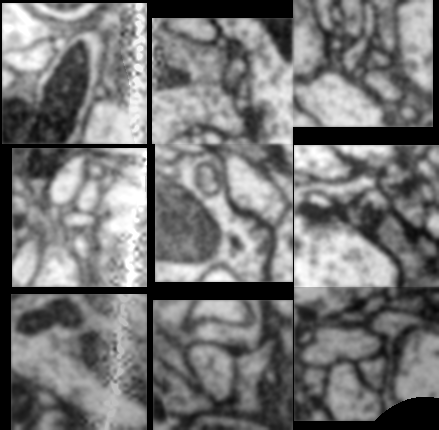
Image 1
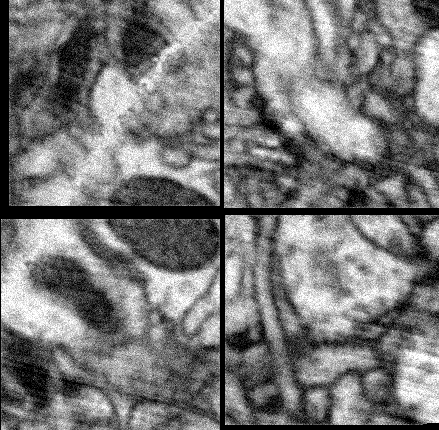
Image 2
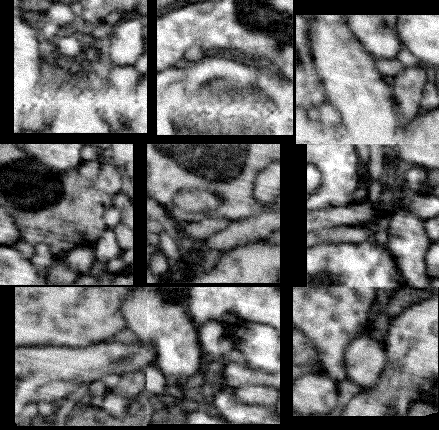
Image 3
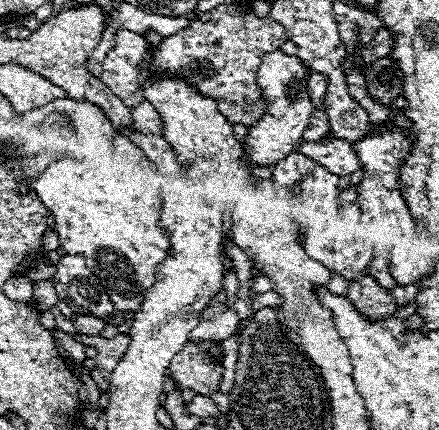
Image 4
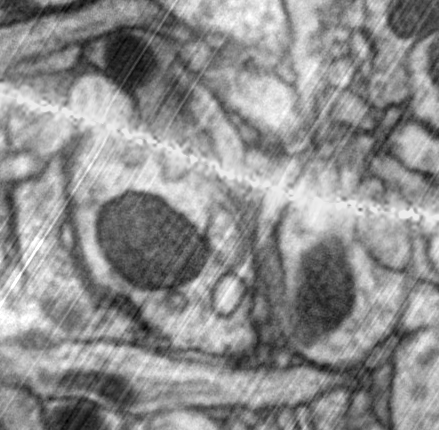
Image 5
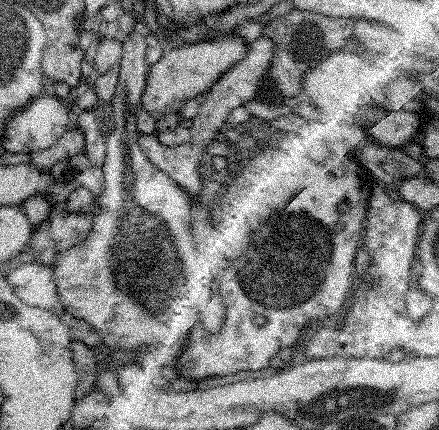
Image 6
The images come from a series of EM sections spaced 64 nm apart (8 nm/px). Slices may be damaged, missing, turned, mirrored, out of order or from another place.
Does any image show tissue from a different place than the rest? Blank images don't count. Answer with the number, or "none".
4

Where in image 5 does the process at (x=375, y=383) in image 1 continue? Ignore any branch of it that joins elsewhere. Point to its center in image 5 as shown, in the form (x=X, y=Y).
(x=362, y=406)

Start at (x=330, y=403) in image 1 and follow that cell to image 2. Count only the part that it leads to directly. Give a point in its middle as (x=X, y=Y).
(x=350, y=414)

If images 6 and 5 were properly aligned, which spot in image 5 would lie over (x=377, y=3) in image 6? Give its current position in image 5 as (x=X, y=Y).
(x=58, y=23)

